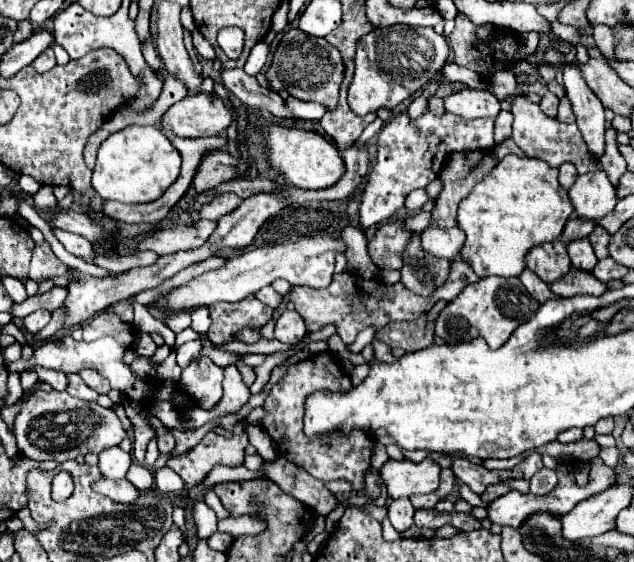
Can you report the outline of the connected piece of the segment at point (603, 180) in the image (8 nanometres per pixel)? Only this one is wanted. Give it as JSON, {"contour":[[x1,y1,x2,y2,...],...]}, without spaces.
{"contour":[[600,168,598,172,588,172,576,178,570,188,570,200,574,204,576,216,600,220,608,212,612,212,618,202,618,196,606,172]]}

